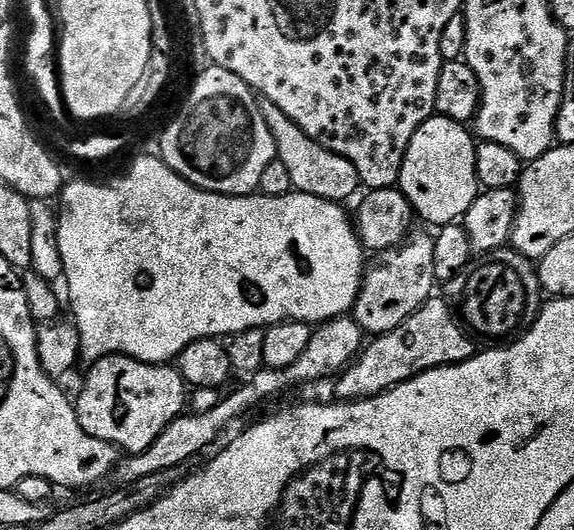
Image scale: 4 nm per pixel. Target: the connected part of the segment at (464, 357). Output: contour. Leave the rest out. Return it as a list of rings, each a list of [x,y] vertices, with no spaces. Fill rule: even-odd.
[[[441,295],[430,297],[422,304],[420,311],[412,315],[412,319],[404,319],[404,323],[400,323],[396,331],[388,331],[388,335],[373,338],[353,362],[338,374],[333,382],[333,400],[363,401],[441,365],[467,361],[476,352],[473,340],[475,338],[467,332],[463,322],[454,318],[449,303]]]

